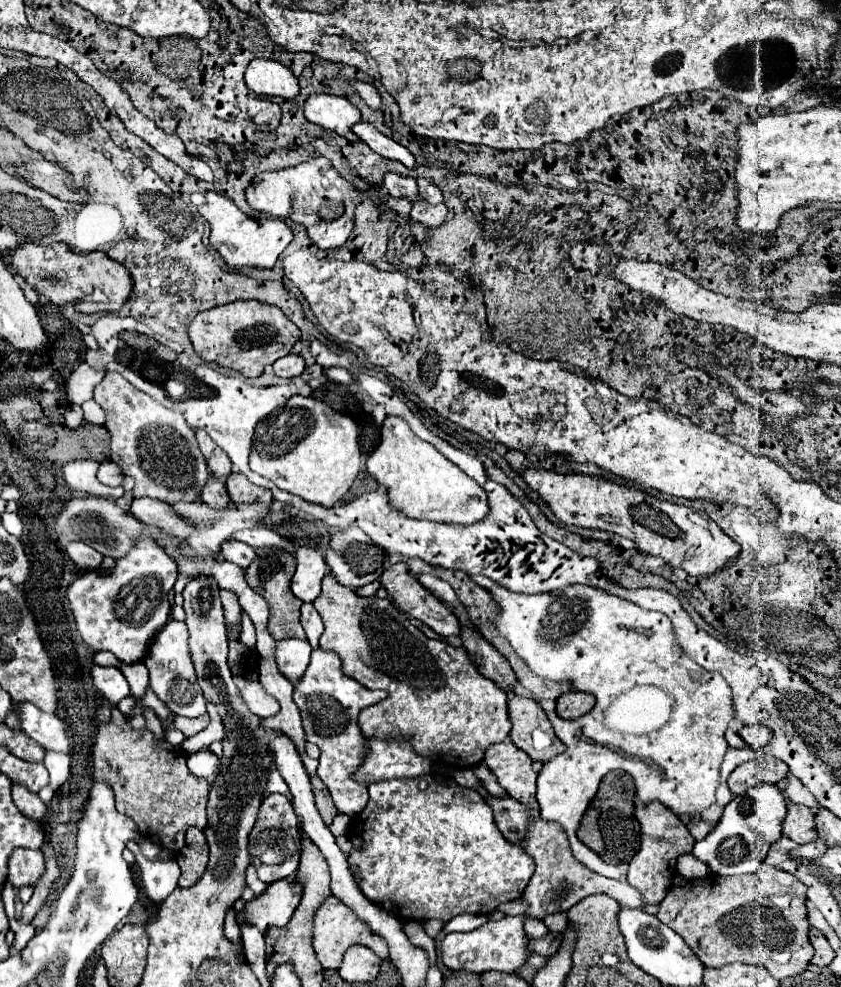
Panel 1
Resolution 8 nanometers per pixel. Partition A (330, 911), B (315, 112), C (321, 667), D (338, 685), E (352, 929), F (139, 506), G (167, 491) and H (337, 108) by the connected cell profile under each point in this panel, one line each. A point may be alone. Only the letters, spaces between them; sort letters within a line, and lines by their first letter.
A E
B H
C D
F
G

